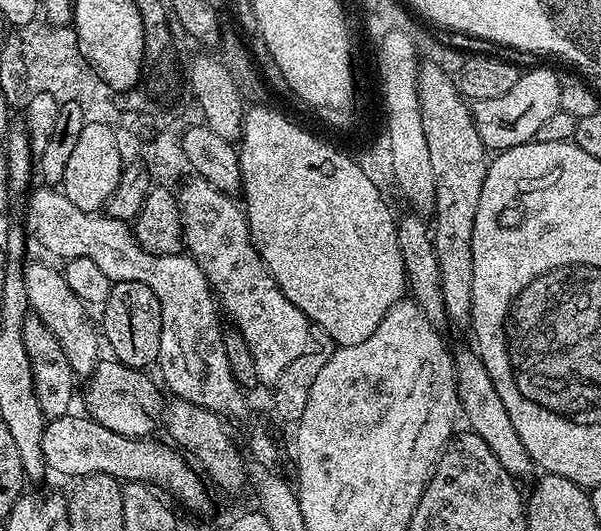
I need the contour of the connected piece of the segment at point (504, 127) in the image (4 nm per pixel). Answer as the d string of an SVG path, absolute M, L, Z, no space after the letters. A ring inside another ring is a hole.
M534 68L531 72L523 71L518 77L516 86L500 98L473 101L474 123L484 146L491 153L497 154L512 146L529 144L537 137L540 126L560 110L560 94L563 81L550 68Z

